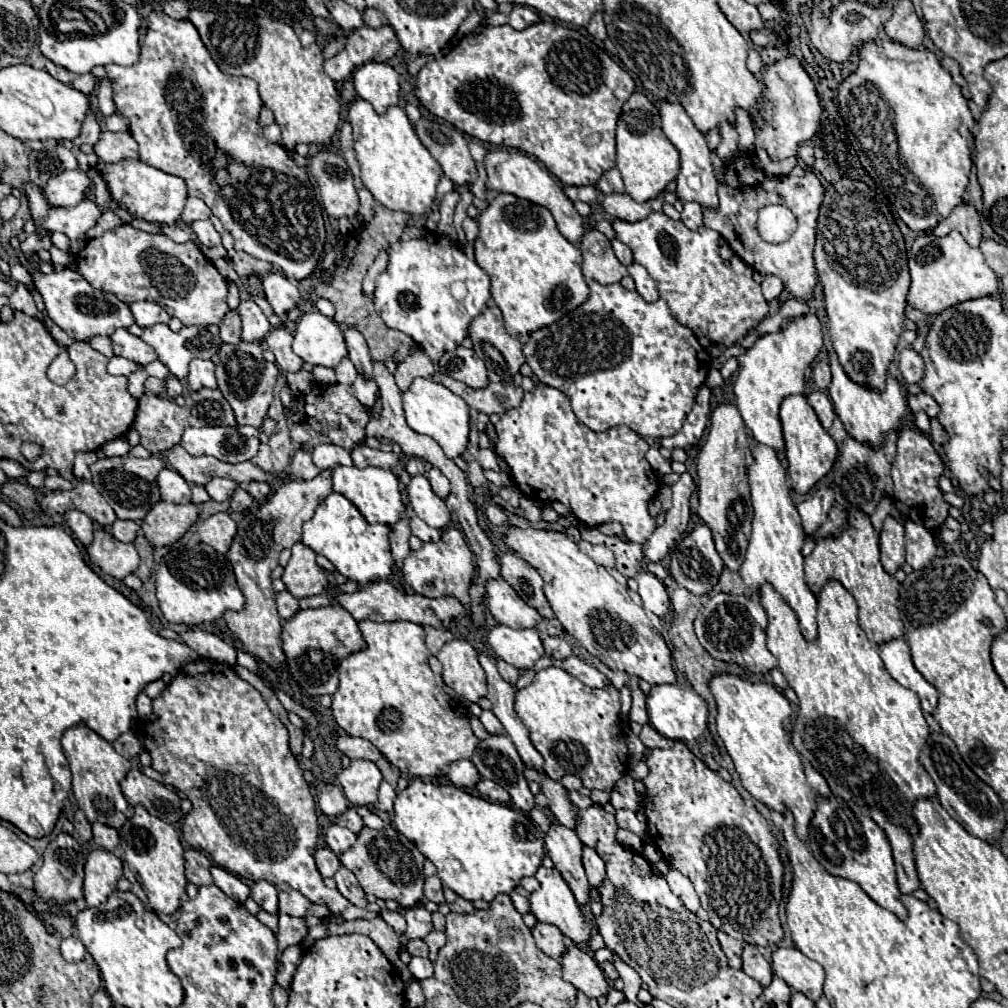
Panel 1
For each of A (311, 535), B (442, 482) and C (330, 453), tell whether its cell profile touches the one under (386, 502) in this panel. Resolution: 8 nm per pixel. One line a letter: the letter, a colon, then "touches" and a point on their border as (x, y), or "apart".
A: touches (359, 510)
B: apart
C: touches (342, 465)

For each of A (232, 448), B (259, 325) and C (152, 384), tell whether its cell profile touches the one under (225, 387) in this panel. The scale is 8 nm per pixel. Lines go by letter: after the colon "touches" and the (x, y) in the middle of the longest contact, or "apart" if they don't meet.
A: touches (248, 425)
B: touches (250, 341)
C: apart

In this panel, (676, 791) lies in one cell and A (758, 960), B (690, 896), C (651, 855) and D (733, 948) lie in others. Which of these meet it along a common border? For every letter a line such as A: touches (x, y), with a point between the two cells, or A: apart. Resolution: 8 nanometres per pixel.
A: touches (753, 945)
B: touches (691, 883)
C: touches (657, 847)
D: touches (731, 936)

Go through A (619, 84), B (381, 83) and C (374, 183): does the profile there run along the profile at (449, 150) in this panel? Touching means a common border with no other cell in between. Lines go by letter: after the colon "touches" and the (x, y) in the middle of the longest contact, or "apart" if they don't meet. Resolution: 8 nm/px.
A: touches (451, 125)
B: apart
C: touches (427, 149)

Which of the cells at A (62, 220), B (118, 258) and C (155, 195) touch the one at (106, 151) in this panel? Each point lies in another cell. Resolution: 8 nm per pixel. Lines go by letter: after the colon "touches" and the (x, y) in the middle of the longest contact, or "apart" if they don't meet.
A: apart
B: apart
C: touches (121, 160)

